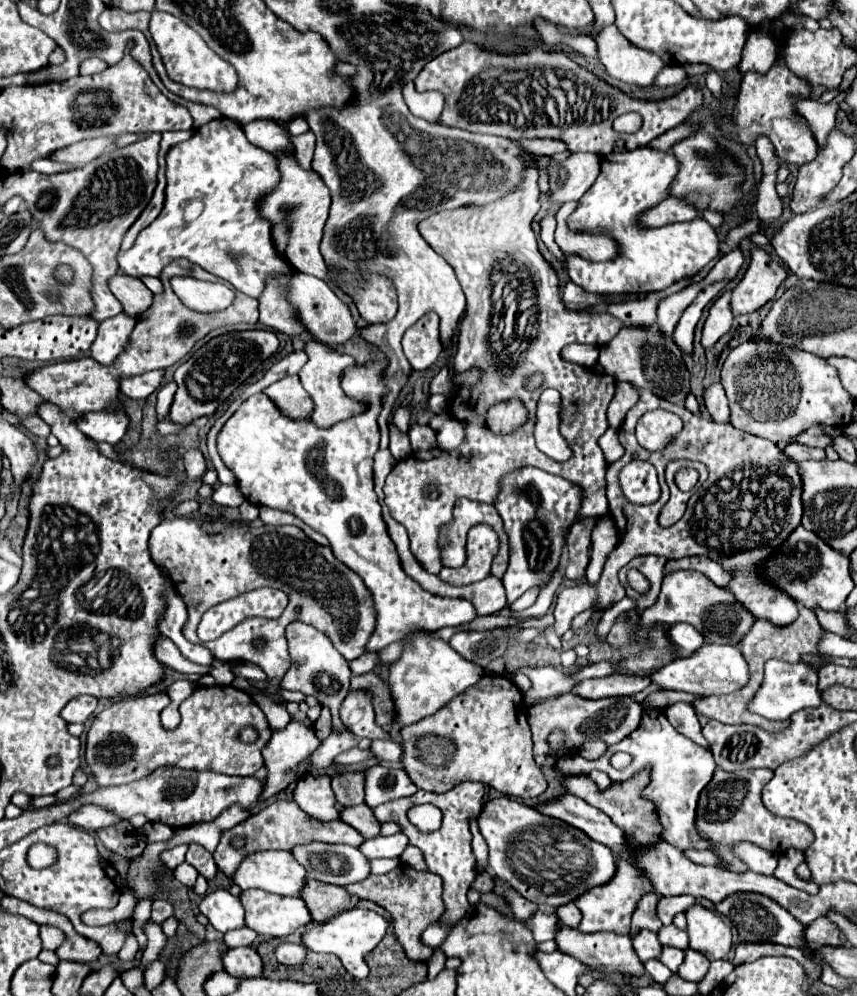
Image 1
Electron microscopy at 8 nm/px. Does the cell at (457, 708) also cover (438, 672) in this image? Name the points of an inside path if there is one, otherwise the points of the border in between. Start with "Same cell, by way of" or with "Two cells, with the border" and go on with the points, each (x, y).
Two cells, with the border (405, 726), (434, 715), (436, 711), (447, 706), (452, 699), (457, 698), (464, 691), (470, 690), (470, 687), (476, 685), (485, 674)

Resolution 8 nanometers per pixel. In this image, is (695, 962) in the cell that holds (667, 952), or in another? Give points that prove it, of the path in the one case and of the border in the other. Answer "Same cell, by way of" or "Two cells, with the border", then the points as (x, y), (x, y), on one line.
Two cells, with the border (677, 974), (679, 968), (682, 966), (682, 963), (684, 963), (685, 961), (685, 950)

